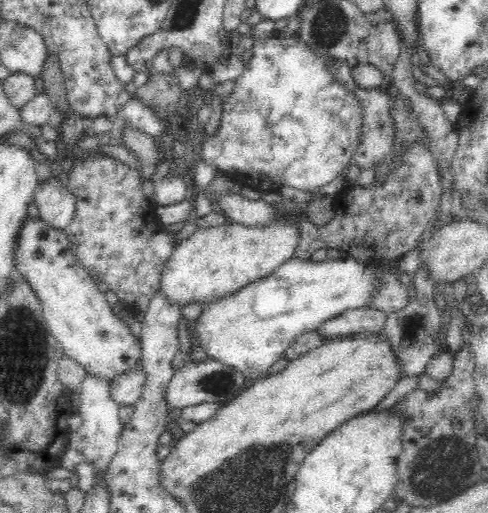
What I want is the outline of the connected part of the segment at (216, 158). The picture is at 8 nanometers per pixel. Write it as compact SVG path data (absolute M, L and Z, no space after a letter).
M297 31L286 32L280 35L280 32L273 32L273 36L268 39L253 39L252 57L248 63L245 63L244 71L241 76L235 79L232 92L224 101L222 101L222 114L220 125L216 129L216 134L211 137L205 137L202 142L202 149L200 149L200 157L208 165L214 167L217 171L230 177L234 181L238 181L242 186L249 186L261 191L278 191L282 185L292 185L298 187L306 193L315 194L320 187L330 183L334 178L340 174L345 174L347 167L350 167L351 157L353 156L355 145L358 143L358 134L361 120L361 113L357 99L334 79L334 76L328 71L326 62L323 57L310 48L300 36Z

